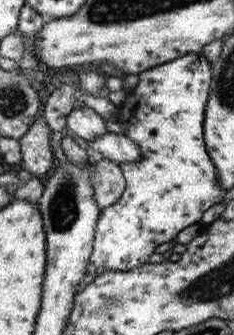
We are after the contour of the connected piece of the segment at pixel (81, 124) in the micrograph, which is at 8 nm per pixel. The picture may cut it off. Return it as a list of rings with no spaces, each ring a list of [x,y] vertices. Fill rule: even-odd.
[[[73,107],[66,116],[65,127],[86,143],[106,131],[105,120],[88,107]]]

